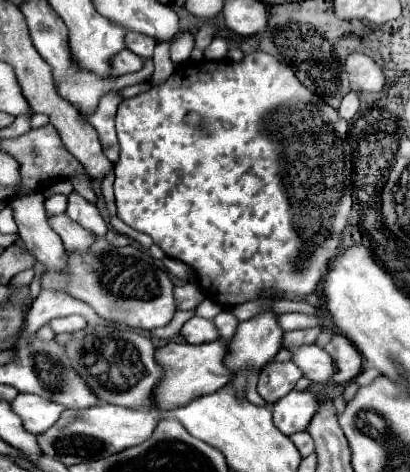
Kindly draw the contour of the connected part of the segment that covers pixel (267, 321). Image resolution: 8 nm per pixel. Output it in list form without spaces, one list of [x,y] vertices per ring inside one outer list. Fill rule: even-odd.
[[[261,311],[257,317],[239,323],[235,337],[229,341],[229,355],[225,357],[225,365],[235,373],[233,385],[237,387],[239,397],[245,397],[245,371],[265,367],[265,363],[269,363],[283,347],[283,329],[277,319],[279,319],[277,313]]]

